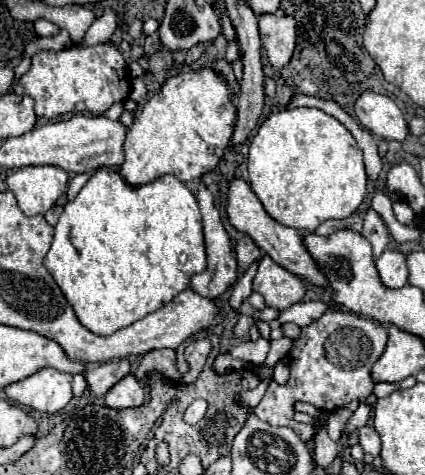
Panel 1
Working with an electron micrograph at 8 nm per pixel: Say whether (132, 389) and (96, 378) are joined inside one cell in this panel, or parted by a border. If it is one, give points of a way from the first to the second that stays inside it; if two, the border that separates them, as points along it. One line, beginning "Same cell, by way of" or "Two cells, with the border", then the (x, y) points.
Two cells, with the border (103, 398), (114, 384), (117, 384), (124, 376), (133, 372)

